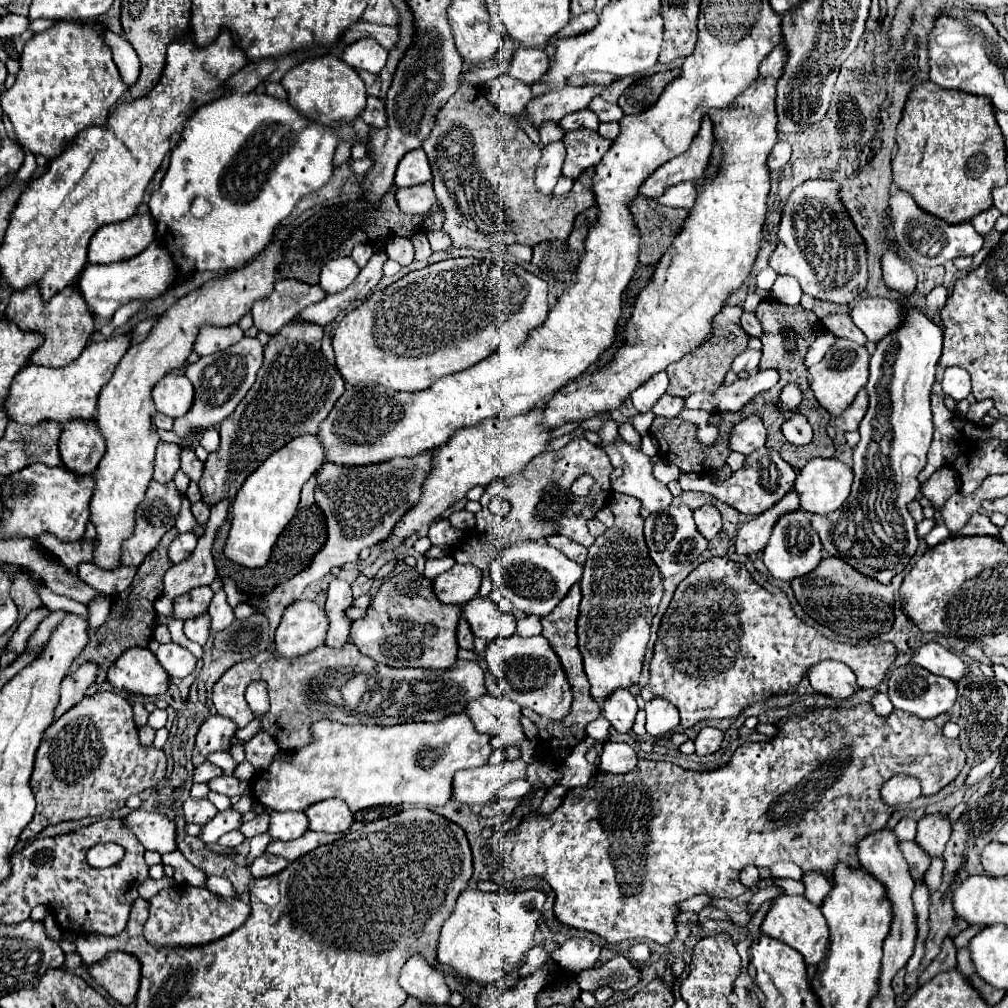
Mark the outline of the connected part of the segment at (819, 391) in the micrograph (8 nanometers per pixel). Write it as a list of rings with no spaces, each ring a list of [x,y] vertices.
[[[837,339],[837,343],[825,353],[825,357],[817,365],[811,365],[807,371],[811,375],[811,391],[815,399],[823,409],[837,417],[851,405],[859,389],[865,387],[869,377],[869,353],[865,347],[851,343],[849,339]]]

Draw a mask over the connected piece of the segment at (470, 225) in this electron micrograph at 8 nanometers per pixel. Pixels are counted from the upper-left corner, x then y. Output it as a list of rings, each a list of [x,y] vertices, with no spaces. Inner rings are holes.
[[[461,85],[457,93],[447,101],[447,105],[437,115],[437,125],[433,127],[431,135],[423,141],[423,149],[429,157],[431,171],[433,171],[433,187],[437,193],[437,201],[443,207],[445,221],[443,231],[453,239],[455,247],[473,247],[473,249],[487,249],[493,243],[521,243],[535,247],[541,241],[565,241],[573,229],[575,217],[595,205],[595,193],[591,191],[591,179],[595,169],[587,169],[581,177],[575,179],[573,189],[565,197],[543,195],[533,185],[537,157],[541,155],[539,147],[519,129],[515,123],[505,117],[493,103],[485,99],[479,87]],[[513,145],[513,165],[509,173],[509,165],[499,167],[499,159],[509,159],[511,163],[511,147]]]

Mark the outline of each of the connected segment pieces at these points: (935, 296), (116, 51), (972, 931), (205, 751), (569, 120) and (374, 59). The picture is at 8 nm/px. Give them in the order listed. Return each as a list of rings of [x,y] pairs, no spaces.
[[[943,285],[935,287],[935,289],[927,295],[927,311],[925,311],[925,313],[927,313],[929,317],[933,317],[933,313],[935,313],[935,311],[943,309],[945,301],[947,301],[947,289],[945,289]]]
[[[103,29],[101,35],[103,35],[103,41],[109,45],[109,49],[113,53],[113,61],[119,67],[123,81],[131,87],[139,77],[139,57],[137,57],[135,49],[121,35],[115,35],[109,29]]]
[[[967,927],[967,929],[963,929],[963,931],[955,937],[955,941],[953,941],[953,943],[955,943],[955,947],[957,947],[957,949],[967,947],[967,945],[969,945],[969,941],[971,941],[971,939],[981,931],[981,929],[983,929],[983,927]]]
[[[211,715],[197,733],[197,749],[203,757],[217,753],[217,751],[229,751],[231,749],[231,737],[237,731],[235,723],[231,719],[221,715]]]
[[[583,109],[583,111],[577,111],[577,113],[571,113],[571,115],[563,117],[559,123],[561,123],[561,127],[563,127],[565,131],[579,129],[579,127],[597,129],[597,127],[599,127],[599,117],[597,117],[591,109]]]
[[[359,39],[343,51],[341,59],[355,69],[365,69],[365,71],[377,75],[385,67],[387,57],[389,57],[389,53],[383,47],[379,47],[379,43],[375,43],[375,39]]]

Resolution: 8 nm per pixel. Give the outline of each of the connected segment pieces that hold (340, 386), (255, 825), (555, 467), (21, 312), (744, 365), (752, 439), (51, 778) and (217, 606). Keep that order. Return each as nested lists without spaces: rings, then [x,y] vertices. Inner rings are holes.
[[[287,323],[265,347],[265,359],[257,381],[243,397],[239,407],[223,419],[221,447],[205,461],[199,489],[207,503],[235,499],[243,481],[277,449],[299,435],[317,433],[319,423],[329,415],[335,401],[343,395],[345,383],[339,371],[321,351],[323,327],[311,323]]]
[[[259,813],[259,815],[255,815],[251,821],[243,823],[239,831],[241,831],[247,839],[251,839],[251,837],[255,837],[255,835],[265,833],[267,827],[269,827],[269,815],[267,815],[267,813]]]
[[[575,437],[569,441],[563,449],[537,455],[527,463],[523,473],[511,475],[511,479],[497,479],[495,483],[485,487],[485,493],[481,497],[481,511],[475,515],[477,525],[471,533],[465,535],[465,539],[451,549],[451,557],[457,563],[471,563],[483,571],[483,581],[479,589],[479,597],[487,597],[491,593],[491,577],[489,577],[489,565],[495,561],[495,555],[499,551],[505,551],[517,541],[539,541],[549,535],[567,535],[569,539],[591,547],[595,537],[587,531],[587,521],[595,517],[595,513],[607,505],[611,497],[611,481],[609,475],[613,471],[613,465],[609,463],[609,457],[603,453],[601,447],[585,441],[583,437]],[[589,473],[595,477],[595,485],[589,491],[589,497],[575,497],[569,487],[571,483],[583,475]],[[495,497],[507,497],[511,501],[511,511],[505,517],[497,517],[489,511],[489,501]]]
[[[29,285],[21,291],[15,291],[5,309],[5,317],[23,331],[43,335],[43,339],[45,339],[43,345],[39,345],[35,349],[35,353],[29,357],[29,363],[33,363],[33,365],[63,367],[63,365],[75,361],[75,357],[81,355],[81,351],[85,349],[85,345],[93,333],[93,317],[91,317],[89,307],[85,305],[81,293],[77,291],[77,285],[65,287],[47,303],[41,299],[37,285]]]
[[[745,349],[739,357],[735,357],[735,361],[733,361],[733,371],[735,373],[741,373],[743,369],[745,371],[755,371],[757,369],[757,365],[759,365],[759,357],[761,357],[761,351],[753,351],[753,349]]]
[[[751,415],[745,421],[735,425],[735,429],[731,433],[729,447],[731,447],[731,451],[749,455],[755,449],[763,447],[765,441],[767,441],[767,429],[765,429],[763,421],[757,415]]]
[[[101,691],[85,697],[79,705],[75,705],[71,711],[51,723],[51,727],[47,727],[47,731],[43,733],[43,741],[37,749],[31,775],[31,789],[37,799],[37,811],[33,821],[23,829],[21,839],[27,841],[41,833],[45,827],[57,825],[61,821],[81,821],[121,809],[129,795],[155,787],[165,777],[165,767],[167,757],[163,749],[155,749],[153,745],[141,745],[137,725],[133,723],[133,707],[125,697],[111,691]]]
[[[225,591],[215,593],[211,607],[209,607],[209,615],[211,615],[211,631],[221,631],[221,629],[229,627],[231,621],[235,621],[233,607],[227,603]]]

